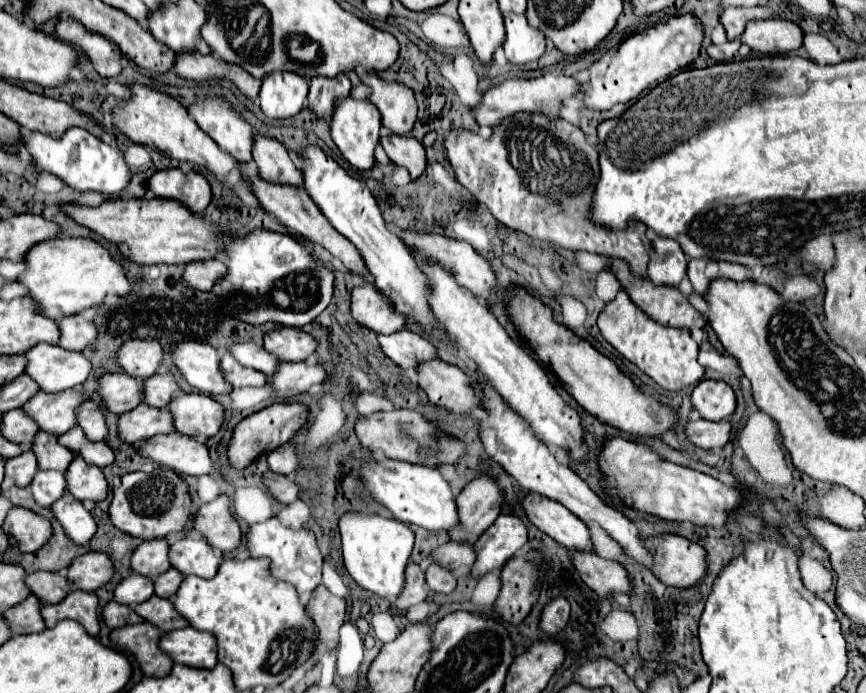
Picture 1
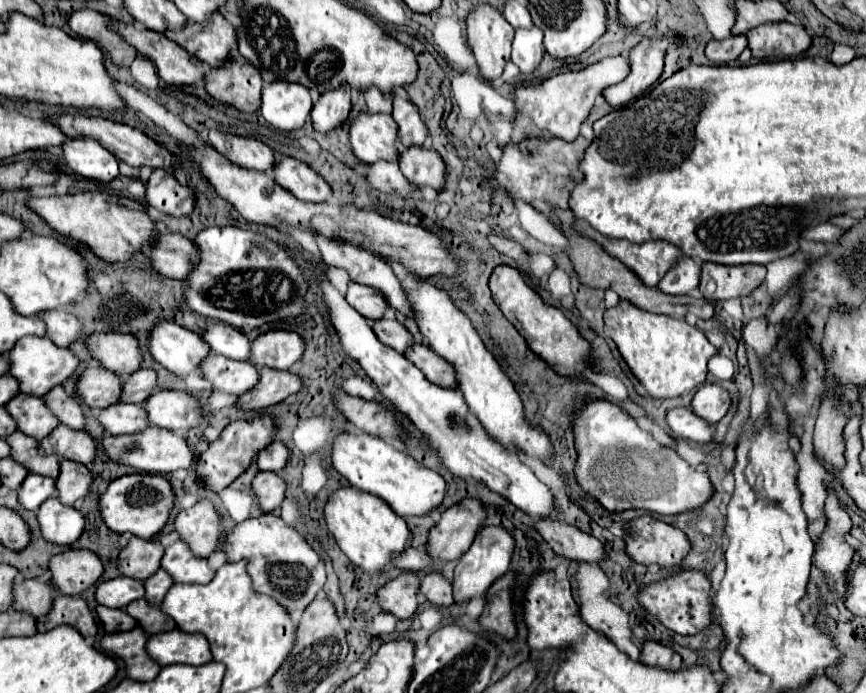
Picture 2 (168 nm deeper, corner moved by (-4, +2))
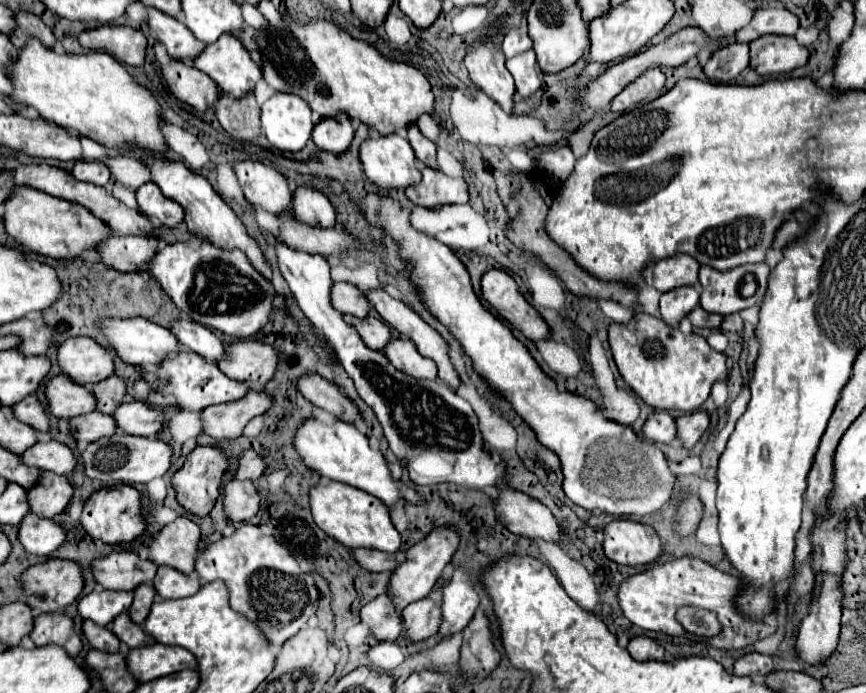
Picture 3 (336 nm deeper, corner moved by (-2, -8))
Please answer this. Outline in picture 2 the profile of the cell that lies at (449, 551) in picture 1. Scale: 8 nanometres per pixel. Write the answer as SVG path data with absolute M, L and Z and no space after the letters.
M408 547L400 553L400 557L396 555L396 559L392 559L392 565L398 569L424 569L424 567L432 565L432 559L428 557L426 549Z

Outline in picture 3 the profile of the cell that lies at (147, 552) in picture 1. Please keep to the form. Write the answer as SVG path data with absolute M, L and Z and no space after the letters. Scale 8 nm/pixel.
M134 551L110 553L92 561L92 571L98 583L112 591L134 591L142 583L152 583L156 563L140 559Z

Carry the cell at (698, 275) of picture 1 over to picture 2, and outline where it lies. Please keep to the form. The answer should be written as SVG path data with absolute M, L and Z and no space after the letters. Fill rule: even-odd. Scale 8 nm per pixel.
M704 263L700 291L708 301L724 301L732 297L750 295L756 287L762 285L766 277L764 265L718 265L718 263ZM714 281L716 289L710 291L708 283Z

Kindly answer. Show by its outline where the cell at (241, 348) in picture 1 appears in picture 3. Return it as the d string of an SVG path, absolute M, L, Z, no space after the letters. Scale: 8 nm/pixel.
M176 321L172 333L178 337L180 345L188 351L198 353L206 361L218 363L226 355L226 345L220 337L216 337L210 329L204 325L198 325L194 321Z

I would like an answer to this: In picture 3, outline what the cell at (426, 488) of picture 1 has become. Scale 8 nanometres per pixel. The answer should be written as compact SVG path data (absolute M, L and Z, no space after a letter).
M316 417L306 419L300 425L300 429L296 431L294 447L310 469L318 471L320 475L324 475L332 481L340 481L340 483L352 485L356 489L362 489L362 491L378 497L390 509L398 503L404 503L404 505L424 505L426 503L426 499L420 491L416 491L412 485L404 485L402 481L398 481L390 475L384 455L380 451L374 451L368 443L368 437L350 423L336 421L334 425L324 425Z

